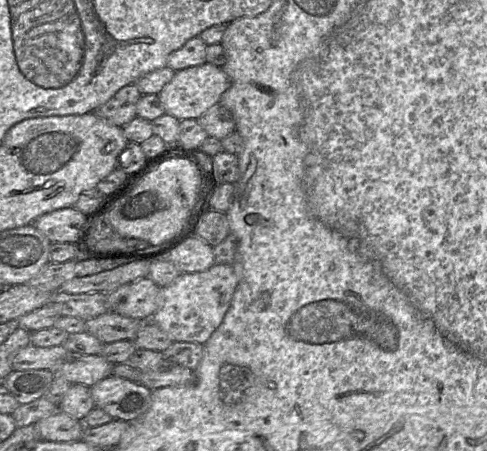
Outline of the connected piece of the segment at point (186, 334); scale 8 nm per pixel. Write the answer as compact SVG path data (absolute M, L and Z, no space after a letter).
M215 263L205 271L181 273L172 283L161 287L158 309L149 321L165 331L173 342L204 344L221 324L237 284L237 274L230 264Z

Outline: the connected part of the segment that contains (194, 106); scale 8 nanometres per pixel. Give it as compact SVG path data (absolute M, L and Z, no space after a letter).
M205 62L201 65L176 70L169 83L158 93L165 113L178 120L198 119L210 108L219 104L223 93L231 86L226 72L219 66Z

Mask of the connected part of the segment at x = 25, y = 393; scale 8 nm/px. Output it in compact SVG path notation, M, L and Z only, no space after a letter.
M48 369L12 370L1 383L15 397L19 404L28 404L45 396L54 379L55 373Z

